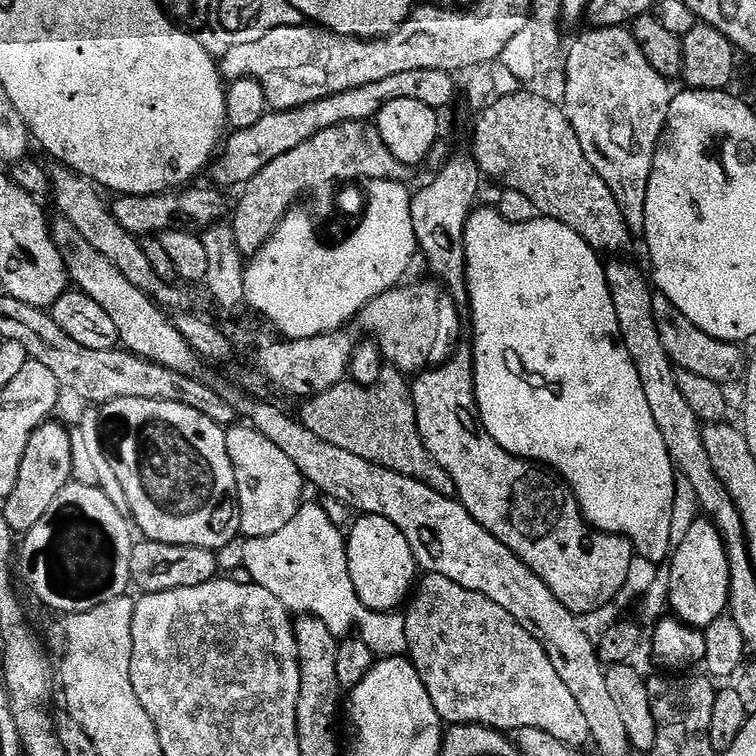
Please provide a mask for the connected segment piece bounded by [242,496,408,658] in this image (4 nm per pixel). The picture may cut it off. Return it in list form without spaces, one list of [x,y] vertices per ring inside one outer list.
[[[324,496],[324,509],[303,503],[294,518],[274,535],[245,539],[242,560],[247,576],[278,598],[295,615],[316,616],[337,638],[356,635],[377,658],[402,656],[408,651],[406,622],[399,611],[375,612],[364,605],[350,578],[347,539],[333,520],[350,516],[349,508],[338,498]]]

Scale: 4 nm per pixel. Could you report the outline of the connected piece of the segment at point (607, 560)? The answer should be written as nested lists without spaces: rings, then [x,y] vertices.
[[[457,343],[447,362],[439,368],[429,368],[419,373],[411,389],[416,407],[416,425],[420,437],[424,439],[424,448],[438,462],[438,466],[450,474],[456,487],[456,496],[468,513],[483,528],[490,530],[494,538],[501,540],[523,564],[530,566],[530,570],[534,570],[534,574],[538,574],[542,582],[550,586],[554,598],[558,598],[566,610],[585,614],[611,605],[618,590],[622,590],[622,582],[626,582],[626,570],[630,570],[634,555],[632,544],[624,536],[593,528],[581,514],[580,503],[571,488],[543,467],[511,456],[484,431],[484,423],[480,420],[476,406],[476,375],[471,343]]]

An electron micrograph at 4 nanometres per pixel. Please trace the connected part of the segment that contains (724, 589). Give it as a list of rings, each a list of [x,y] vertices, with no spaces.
[[[698,518],[692,523],[690,530],[686,530],[686,538],[674,545],[666,570],[670,574],[668,606],[675,619],[694,629],[703,630],[728,612],[728,548],[724,545],[722,534],[711,520]]]

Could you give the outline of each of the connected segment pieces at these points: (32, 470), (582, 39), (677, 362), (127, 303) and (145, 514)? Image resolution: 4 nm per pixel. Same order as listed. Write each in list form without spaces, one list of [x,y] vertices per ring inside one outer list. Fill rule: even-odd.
[[[48,420],[41,424],[27,442],[22,465],[19,466],[18,482],[2,504],[2,510],[13,532],[23,534],[32,529],[71,481],[74,440],[73,437],[71,440],[67,431],[69,429],[63,423]]]
[[[589,27],[587,31],[566,48],[562,107],[570,126],[574,126],[574,134],[578,134],[578,142],[582,142],[590,166],[610,186],[626,226],[640,234],[646,222],[650,174],[668,122],[674,88],[646,62],[646,54],[642,54],[627,27]]]
[[[662,294],[653,295],[654,322],[658,322],[658,334],[662,337],[662,346],[666,346],[666,354],[673,365],[681,372],[698,374],[701,378],[710,378],[714,382],[724,384],[731,376],[739,377],[746,367],[746,352],[739,343],[731,340],[715,340],[710,334],[698,330],[670,298]]]
[[[56,218],[51,221],[50,227],[52,241],[54,246],[58,246],[64,265],[68,267],[71,283],[79,291],[94,298],[94,302],[98,302],[98,306],[102,306],[102,310],[110,314],[120,335],[119,343],[134,356],[141,356],[144,360],[174,370],[183,376],[196,376],[196,367],[201,367],[202,361],[188,345],[186,338],[182,338],[169,313],[145,292],[138,290],[134,282],[128,281],[122,275],[122,270],[118,270],[118,266],[112,265],[103,254],[98,254],[98,250],[94,250],[94,246],[90,246],[90,242],[86,242],[86,238],[82,238],[82,234],[78,234],[78,230],[70,226],[70,222]]]
[[[118,398],[99,409],[102,436],[112,443],[110,471],[126,494],[131,523],[144,531],[143,535],[159,544],[202,546],[221,550],[231,542],[232,536],[224,532],[238,520],[236,479],[230,454],[226,450],[226,431],[210,422],[206,414],[198,414],[185,404],[150,398]]]

